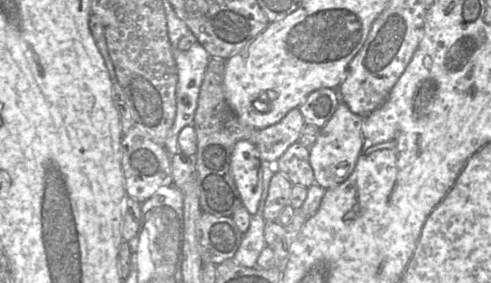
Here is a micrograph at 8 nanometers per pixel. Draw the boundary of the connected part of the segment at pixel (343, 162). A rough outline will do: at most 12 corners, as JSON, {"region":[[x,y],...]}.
{"region":[[339,105],[310,147],[315,183],[337,187],[362,150],[364,118]]}

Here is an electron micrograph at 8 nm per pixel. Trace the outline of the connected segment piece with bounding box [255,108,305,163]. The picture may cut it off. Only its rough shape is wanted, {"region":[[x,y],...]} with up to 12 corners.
{"region":[[299,108],[259,129],[263,162],[276,163],[299,142],[305,126]]}

